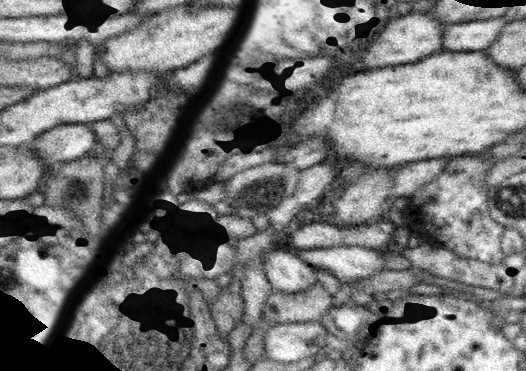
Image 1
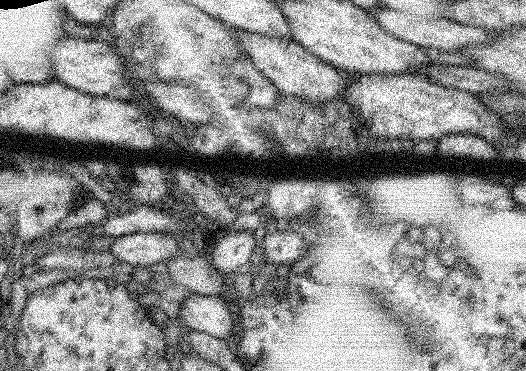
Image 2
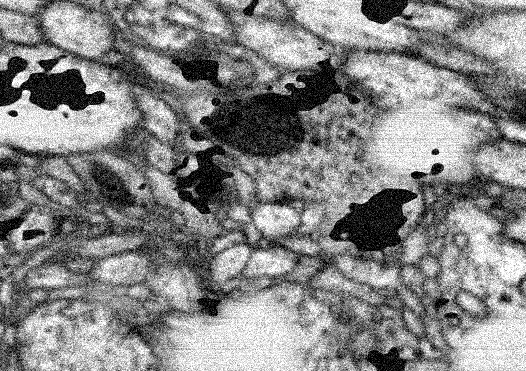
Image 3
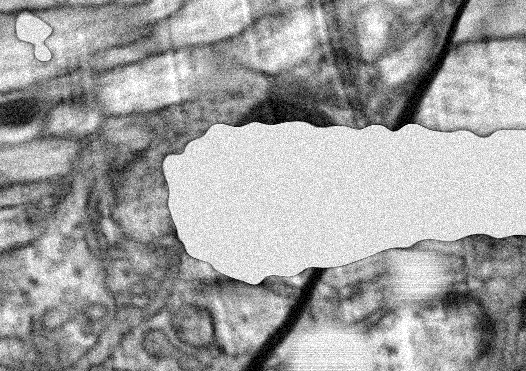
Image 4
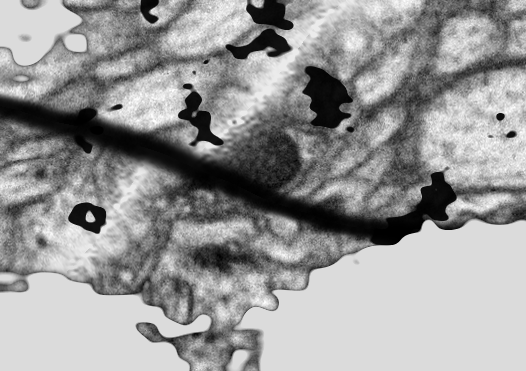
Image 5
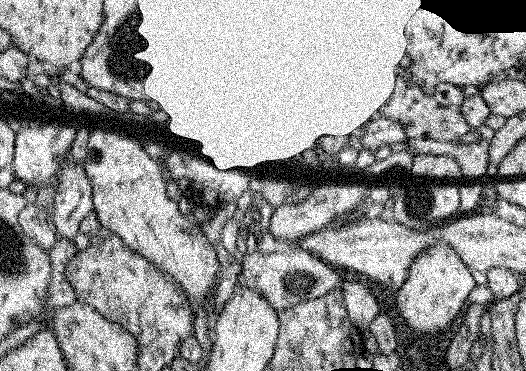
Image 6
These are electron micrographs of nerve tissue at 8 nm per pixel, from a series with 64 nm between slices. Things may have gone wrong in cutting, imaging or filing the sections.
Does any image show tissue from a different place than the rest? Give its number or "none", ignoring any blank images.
6

